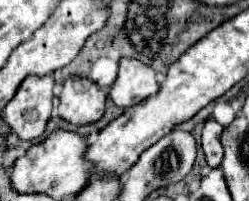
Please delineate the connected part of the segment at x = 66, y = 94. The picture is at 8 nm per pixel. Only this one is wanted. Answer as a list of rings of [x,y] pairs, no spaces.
[[[70,76],[66,78],[64,90],[60,94],[58,116],[76,126],[96,122],[104,114],[106,96],[106,90],[88,76]]]

